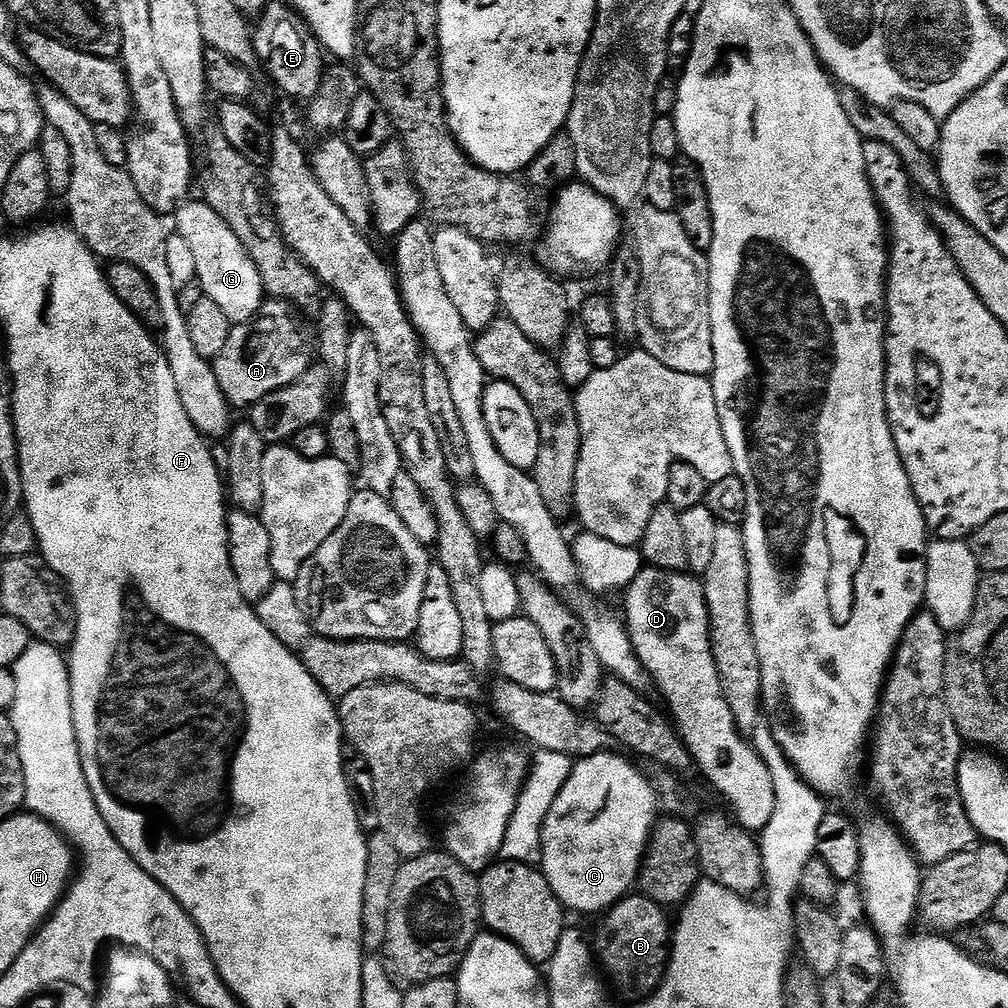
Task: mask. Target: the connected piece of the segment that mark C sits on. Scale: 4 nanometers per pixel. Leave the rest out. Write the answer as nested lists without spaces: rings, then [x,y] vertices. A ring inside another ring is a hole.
[[[603,750],[592,757],[577,759],[566,786],[562,786],[562,794],[554,798],[554,806],[550,806],[550,814],[546,814],[540,864],[554,894],[565,909],[571,911],[573,908],[576,912],[600,914],[633,891],[658,819],[658,803],[649,779],[627,760],[627,755],[615,756],[613,752]]]

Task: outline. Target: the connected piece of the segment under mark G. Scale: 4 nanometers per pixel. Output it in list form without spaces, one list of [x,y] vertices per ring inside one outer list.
[[[185,202],[176,209],[175,231],[183,240],[190,242],[190,250],[194,252],[194,266],[196,267],[196,280],[203,295],[207,299],[218,302],[222,310],[226,310],[233,325],[247,324],[249,320],[256,319],[260,307],[266,303],[264,283],[256,263],[250,258],[247,249],[222,222],[222,218],[212,207],[203,202]]]

